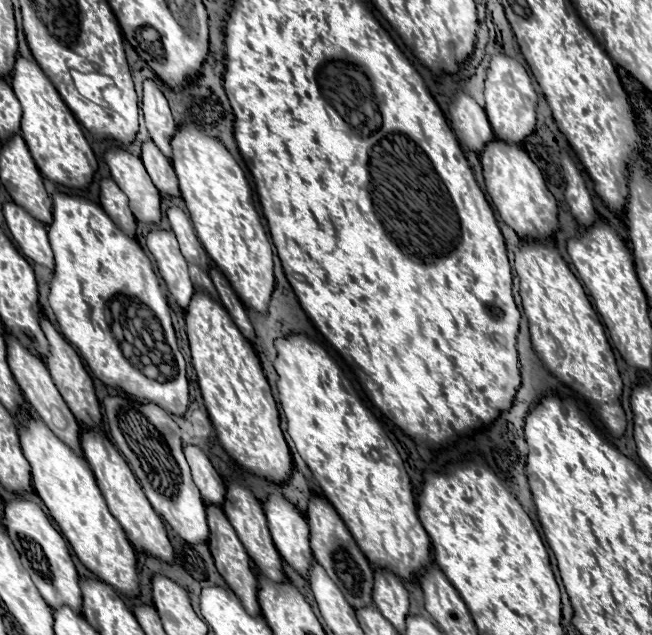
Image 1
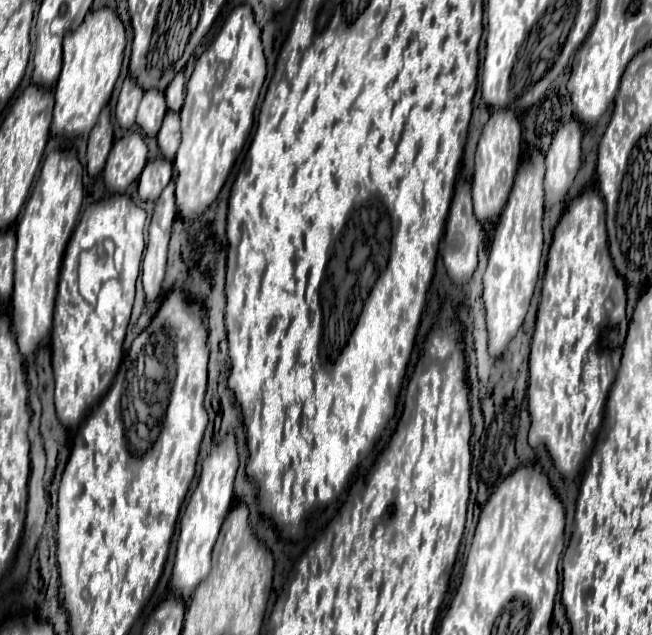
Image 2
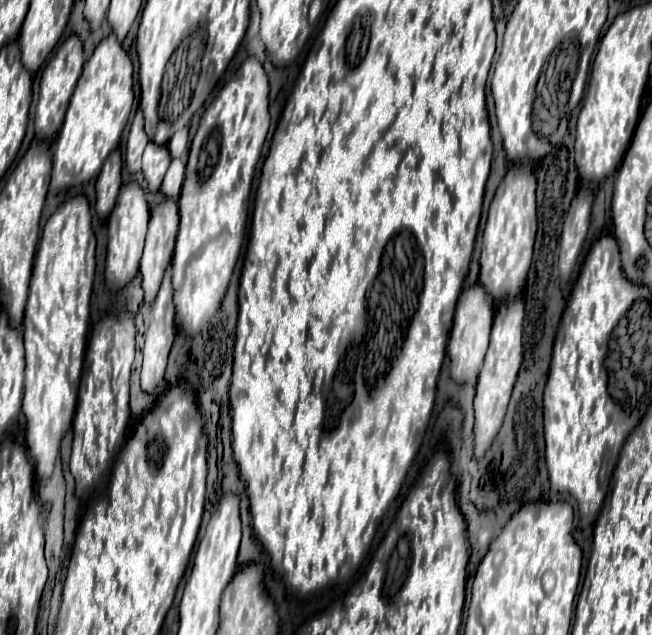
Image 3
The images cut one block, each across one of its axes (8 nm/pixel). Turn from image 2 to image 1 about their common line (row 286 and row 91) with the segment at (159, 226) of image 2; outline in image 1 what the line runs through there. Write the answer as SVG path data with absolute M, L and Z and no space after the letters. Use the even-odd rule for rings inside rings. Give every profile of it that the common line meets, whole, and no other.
M144 80L144 96L142 96L142 112L146 120L146 128L150 132L152 142L160 148L160 152L170 158L172 148L170 140L176 134L176 124L170 114L168 102L164 94L158 90L158 86L152 80Z

